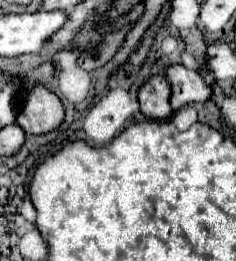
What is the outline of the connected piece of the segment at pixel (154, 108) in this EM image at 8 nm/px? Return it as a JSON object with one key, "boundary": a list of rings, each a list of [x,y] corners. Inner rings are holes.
{"boundary":[[[162,74],[150,76],[138,90],[140,112],[146,118],[154,118],[154,120],[168,118],[172,114],[168,96],[170,96],[170,84],[166,82],[166,78]]]}

